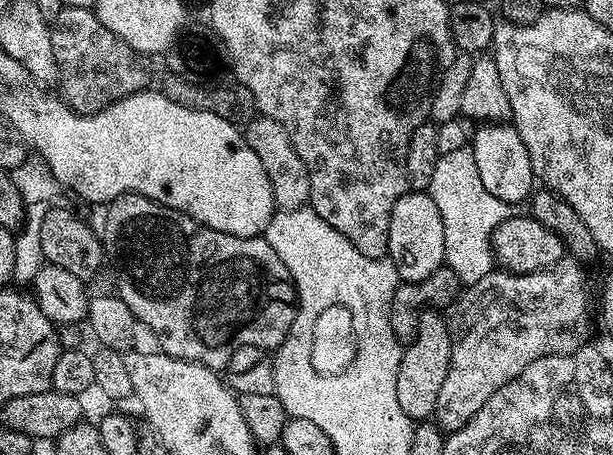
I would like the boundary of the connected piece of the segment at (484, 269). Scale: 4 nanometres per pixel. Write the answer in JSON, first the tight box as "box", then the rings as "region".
{"box":[428,146,520,286],"region":[[[470,146],[442,153],[436,161],[428,193],[443,218],[443,251],[446,268],[455,272],[464,286],[471,286],[494,272],[492,236],[495,227],[520,214],[520,206],[491,195],[480,182],[479,169]]]}

